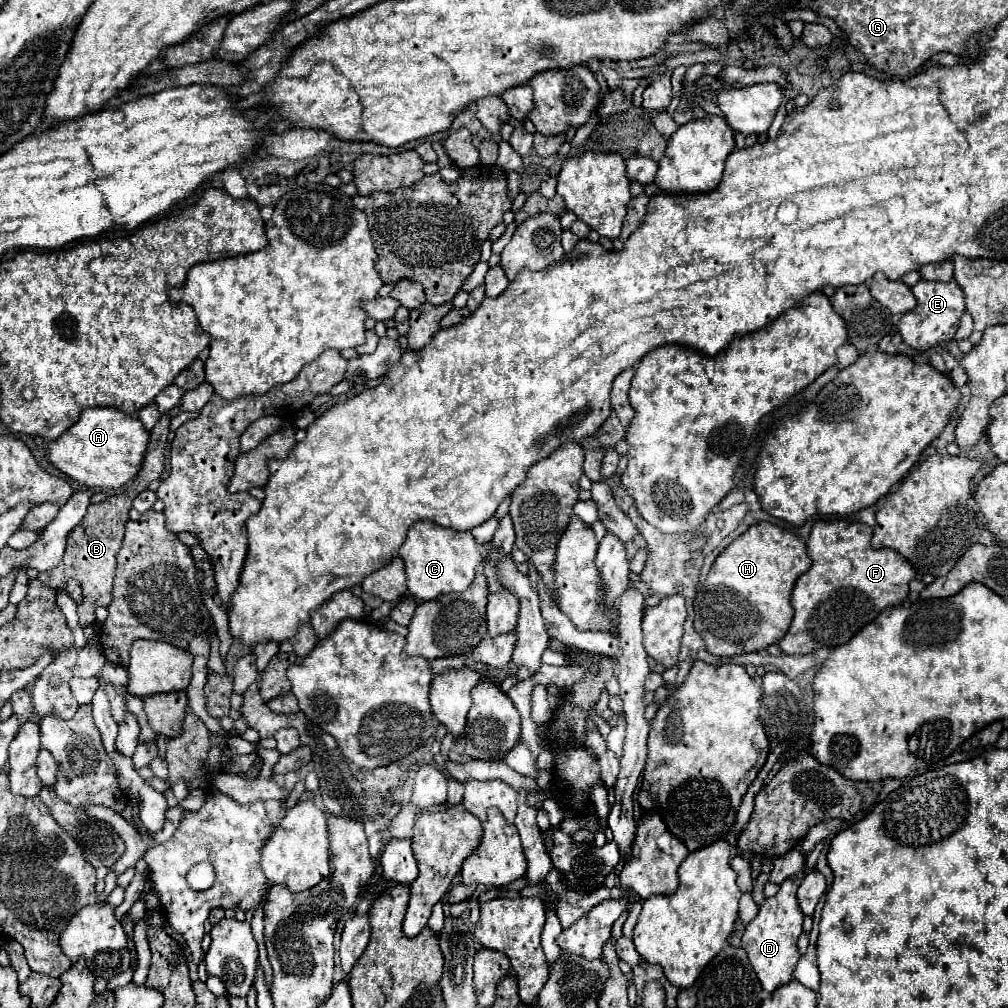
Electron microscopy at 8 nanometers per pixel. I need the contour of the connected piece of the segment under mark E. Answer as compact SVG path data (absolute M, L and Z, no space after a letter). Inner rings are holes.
M919 280L919 284L913 286L913 294L917 298L917 308L911 312L905 312L899 320L899 334L905 344L909 344L915 350L927 350L941 342L953 340L959 318L965 312L965 296L957 282L927 282Z

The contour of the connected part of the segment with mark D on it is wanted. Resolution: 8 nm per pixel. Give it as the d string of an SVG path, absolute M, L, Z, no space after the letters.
M783 880L779 886L779 892L775 896L767 898L759 906L759 914L745 928L745 934L741 938L741 946L745 948L749 962L755 970L765 994L773 994L779 986L793 980L793 970L801 956L797 952L797 938L803 932L801 930L803 912L799 912L795 892L797 892L797 884L793 880Z

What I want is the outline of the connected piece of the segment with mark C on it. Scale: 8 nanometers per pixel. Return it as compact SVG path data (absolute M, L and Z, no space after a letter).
M415 522L407 532L403 546L399 548L399 556L405 562L407 590L419 600L431 600L441 594L463 592L473 582L477 566L483 562L479 544L471 532L441 528L433 522Z

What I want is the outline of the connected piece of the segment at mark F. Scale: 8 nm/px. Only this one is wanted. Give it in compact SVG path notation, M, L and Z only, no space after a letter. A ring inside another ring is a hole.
M815 522L807 542L807 554L813 564L811 570L795 582L791 598L795 616L789 632L779 644L785 654L809 654L819 644L835 648L871 624L885 608L905 602L909 582L915 578L913 566L895 550L873 548L871 536L873 528L863 522ZM809 630L821 634L815 638ZM819 636L821 642L817 642Z

